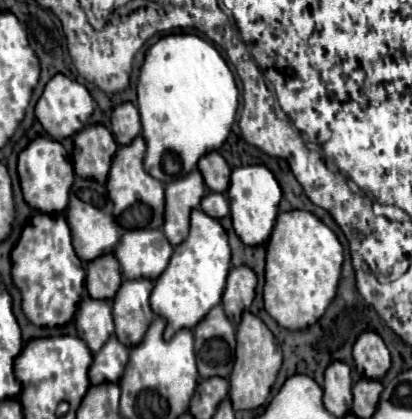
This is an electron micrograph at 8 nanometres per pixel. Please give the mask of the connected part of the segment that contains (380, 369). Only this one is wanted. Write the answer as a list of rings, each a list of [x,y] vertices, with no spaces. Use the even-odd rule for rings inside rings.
[[[364,332],[364,336],[356,340],[354,362],[360,376],[370,380],[382,380],[392,364],[386,344],[374,332]]]

